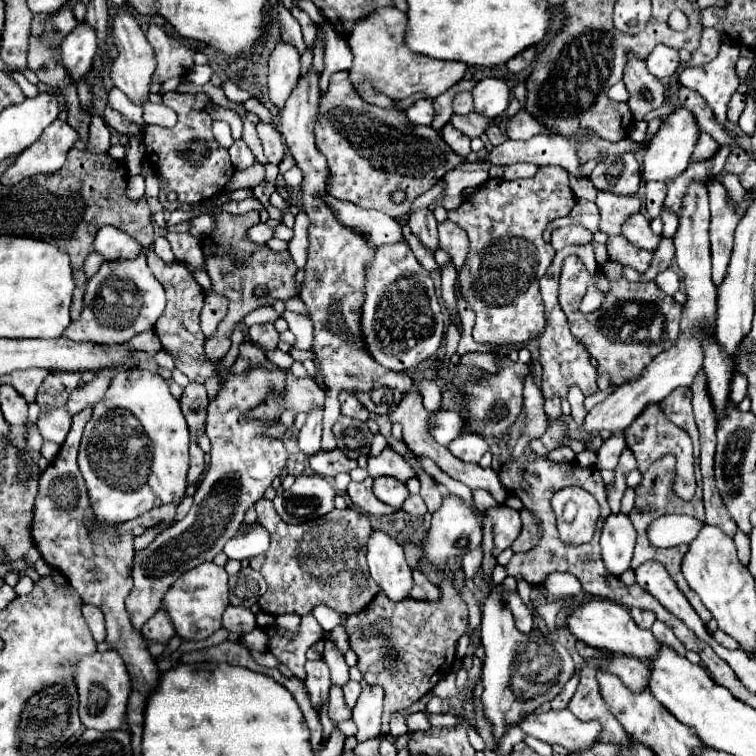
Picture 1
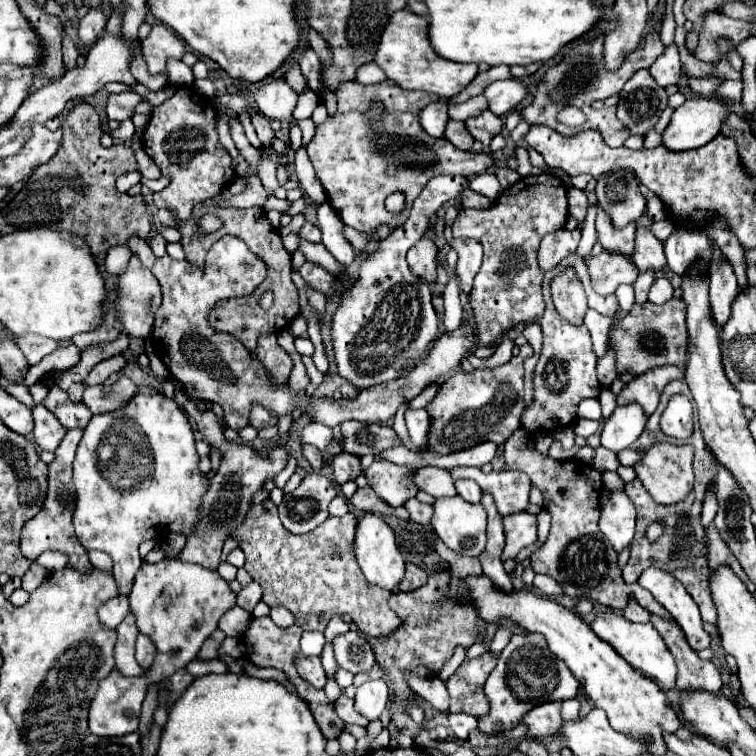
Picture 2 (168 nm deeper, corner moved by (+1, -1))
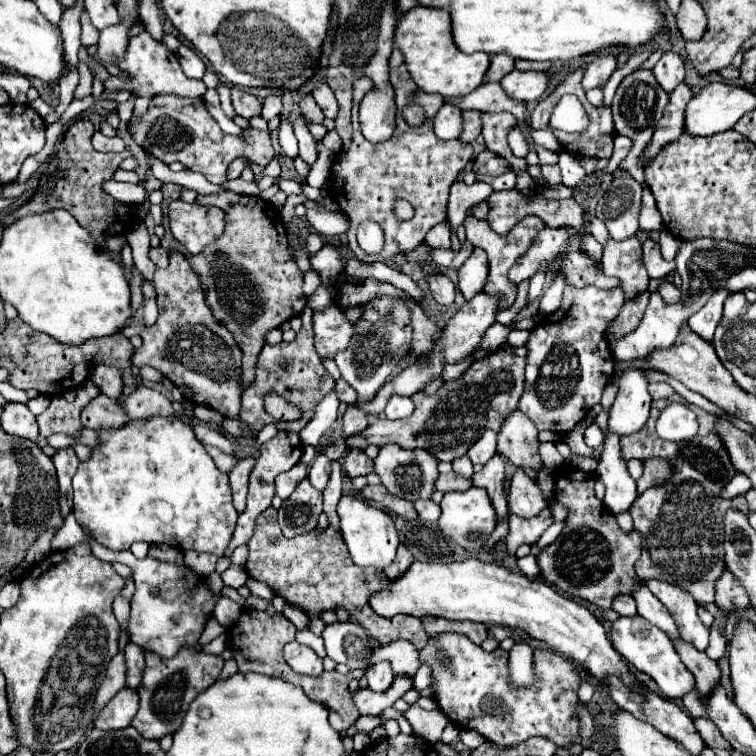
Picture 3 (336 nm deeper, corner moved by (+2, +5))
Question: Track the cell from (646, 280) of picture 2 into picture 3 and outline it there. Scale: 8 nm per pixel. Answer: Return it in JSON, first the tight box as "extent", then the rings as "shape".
{"extent":[605,291,649,341],"shape":[[[649,291],[643,293],[641,297],[637,297],[637,301],[627,301],[623,305],[621,313],[607,325],[607,331],[605,331],[607,339],[609,341],[619,341],[627,333],[631,333],[639,325],[647,303],[649,303]]]}

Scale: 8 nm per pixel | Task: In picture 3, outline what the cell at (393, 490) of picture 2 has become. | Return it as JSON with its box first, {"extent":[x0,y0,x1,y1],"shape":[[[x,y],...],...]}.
{"extent":[375,445,439,501],"shape":[[[387,445],[379,449],[379,455],[375,457],[375,473],[381,477],[383,485],[389,489],[389,493],[417,501],[417,499],[431,499],[431,493],[435,491],[435,481],[439,477],[437,471],[437,459],[425,451],[425,449],[413,449],[407,451],[399,445]]]}

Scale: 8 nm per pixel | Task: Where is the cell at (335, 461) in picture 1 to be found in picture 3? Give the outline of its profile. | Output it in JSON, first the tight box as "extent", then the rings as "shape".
{"extent":[345,449,373,479],"shape":[[[351,449],[345,459],[345,471],[351,479],[359,475],[369,475],[373,473],[373,459],[367,457],[363,449]]]}

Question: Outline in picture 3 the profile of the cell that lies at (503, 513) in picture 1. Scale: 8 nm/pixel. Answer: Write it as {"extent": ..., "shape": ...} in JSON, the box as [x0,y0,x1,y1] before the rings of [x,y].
{"extent":[507,509,553,555],"shape":[[[545,509],[545,513],[531,517],[531,519],[523,519],[517,515],[509,517],[509,535],[507,535],[507,551],[511,555],[515,555],[515,551],[521,545],[535,545],[539,541],[539,537],[543,535],[543,531],[553,523],[553,513],[551,509]]]}

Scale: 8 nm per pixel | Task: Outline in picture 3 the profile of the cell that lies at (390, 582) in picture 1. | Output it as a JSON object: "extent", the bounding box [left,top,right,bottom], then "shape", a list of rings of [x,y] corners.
{"extent":[337,493,399,569],"shape":[[[343,493],[339,505],[337,505],[337,515],[341,519],[341,533],[345,539],[345,545],[353,557],[353,563],[359,567],[375,567],[375,569],[385,569],[395,561],[395,551],[399,547],[399,537],[393,525],[393,519],[377,507],[367,505],[363,499],[357,499],[353,493]]]}

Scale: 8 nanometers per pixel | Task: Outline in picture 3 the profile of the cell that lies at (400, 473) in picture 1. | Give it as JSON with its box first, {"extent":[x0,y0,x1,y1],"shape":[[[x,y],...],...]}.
{"extent":[437,473,473,493],"shape":[[[447,473],[447,475],[439,475],[439,479],[437,479],[437,489],[441,491],[441,493],[449,493],[449,491],[465,491],[465,489],[469,489],[473,485],[473,481],[471,479],[467,479],[467,477],[461,477],[461,475],[457,475],[457,473]]]}

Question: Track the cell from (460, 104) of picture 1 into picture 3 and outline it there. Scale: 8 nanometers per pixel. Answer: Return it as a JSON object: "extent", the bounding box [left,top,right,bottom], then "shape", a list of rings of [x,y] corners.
{"extent":[449,83,527,123],"shape":[[[483,83],[477,87],[473,93],[459,97],[459,99],[449,99],[449,103],[455,103],[459,109],[477,109],[477,111],[509,111],[513,113],[519,123],[527,117],[527,103],[525,101],[515,101],[511,99],[501,83]]]}

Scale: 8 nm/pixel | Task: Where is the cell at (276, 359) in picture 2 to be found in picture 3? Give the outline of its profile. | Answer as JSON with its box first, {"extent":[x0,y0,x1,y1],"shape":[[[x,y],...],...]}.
{"extent":[239,306,335,435],"shape":[[[308,306],[301,311],[300,318],[302,327],[291,343],[279,343],[279,345],[265,345],[259,359],[257,359],[257,375],[255,375],[255,383],[253,387],[249,387],[243,393],[243,407],[239,413],[239,421],[243,421],[245,425],[249,425],[253,429],[253,433],[257,435],[265,425],[273,423],[273,419],[265,413],[263,409],[263,395],[267,391],[277,391],[281,397],[289,399],[289,401],[297,401],[297,405],[301,405],[301,409],[305,409],[303,417],[301,417],[301,425],[305,427],[311,417],[313,417],[313,409],[315,405],[335,387],[333,377],[325,371],[321,359],[317,357],[317,351],[313,349],[313,327],[309,325],[313,317],[313,311]]]}

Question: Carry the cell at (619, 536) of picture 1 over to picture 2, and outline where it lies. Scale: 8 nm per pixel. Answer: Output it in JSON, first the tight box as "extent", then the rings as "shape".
{"extent":[598,491,636,553],"shape":[[[620,491],[612,493],[610,501],[602,507],[598,525],[616,553],[622,553],[632,543],[634,523],[636,523],[636,511],[626,493]]]}

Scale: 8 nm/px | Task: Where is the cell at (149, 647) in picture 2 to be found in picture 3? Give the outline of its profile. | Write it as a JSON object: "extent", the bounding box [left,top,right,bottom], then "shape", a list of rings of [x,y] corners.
{"extent":[123,643,145,689],"shape":[[[127,643],[123,649],[125,655],[125,665],[127,665],[127,683],[125,687],[129,689],[137,689],[141,683],[141,673],[145,667],[145,657],[143,657],[143,649],[135,643]]]}

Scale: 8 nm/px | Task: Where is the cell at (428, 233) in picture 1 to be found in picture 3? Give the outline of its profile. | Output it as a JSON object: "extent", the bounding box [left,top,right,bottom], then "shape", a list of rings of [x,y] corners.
{"extent":[427,275,455,305],"shape":[[[429,275],[427,281],[429,281],[431,295],[435,297],[437,303],[451,305],[455,301],[455,285],[453,285],[453,281],[449,277],[445,277],[445,275]]]}

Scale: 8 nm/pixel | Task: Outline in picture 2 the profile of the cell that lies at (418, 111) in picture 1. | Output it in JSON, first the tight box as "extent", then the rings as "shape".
{"extent":[420,101,448,137],"shape":[[[436,101],[436,103],[428,103],[420,113],[420,125],[432,135],[432,137],[442,137],[444,135],[444,127],[448,121],[448,109],[444,101]]]}

